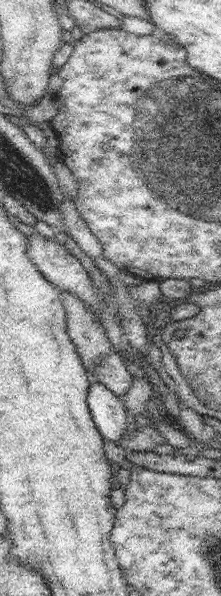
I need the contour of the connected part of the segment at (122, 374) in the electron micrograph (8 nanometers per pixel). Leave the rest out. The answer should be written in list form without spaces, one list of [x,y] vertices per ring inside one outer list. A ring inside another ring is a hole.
[[[120,352],[109,353],[95,368],[98,380],[117,396],[124,395],[133,382],[133,375],[125,367],[125,360]]]

